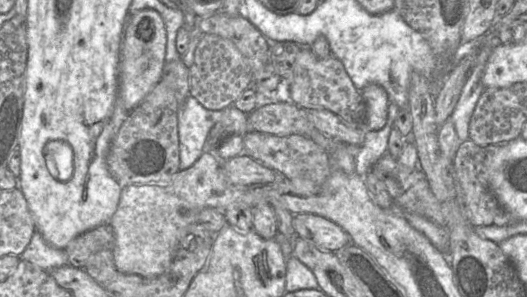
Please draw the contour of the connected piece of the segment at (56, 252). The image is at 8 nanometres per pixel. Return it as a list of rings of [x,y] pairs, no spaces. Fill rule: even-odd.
[[[35,231],[30,243],[19,257],[45,271],[51,271],[68,264],[68,257],[64,249],[47,243],[38,231]]]

